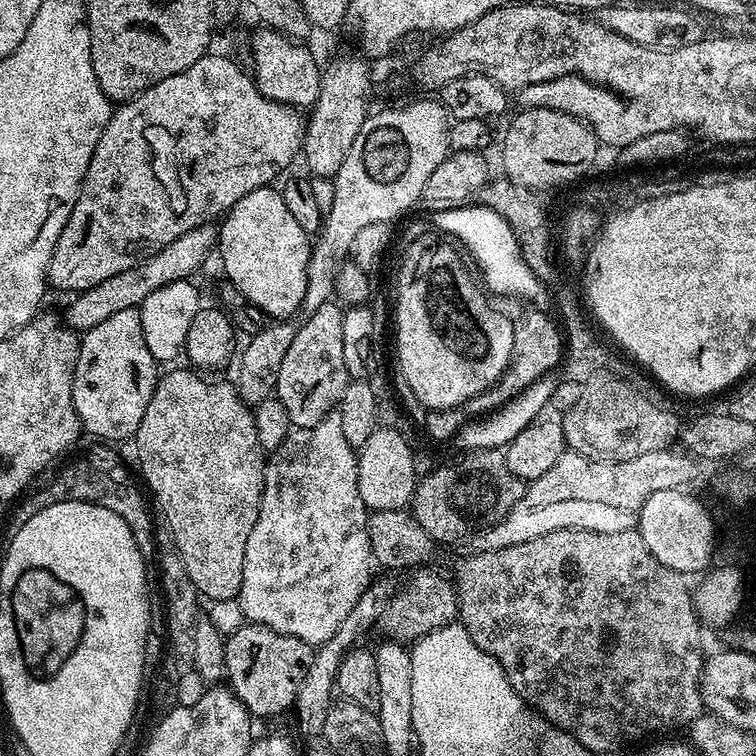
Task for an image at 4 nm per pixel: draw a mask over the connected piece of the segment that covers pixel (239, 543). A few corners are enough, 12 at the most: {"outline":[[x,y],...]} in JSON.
{"outline":[[159,377],[134,443],[197,592],[235,600],[265,453],[235,383]]}

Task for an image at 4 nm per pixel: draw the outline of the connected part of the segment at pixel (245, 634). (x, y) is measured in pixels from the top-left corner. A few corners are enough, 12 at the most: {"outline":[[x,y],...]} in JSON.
{"outline":[[245,622],[224,641],[227,687],[253,717],[293,707],[313,645]]}

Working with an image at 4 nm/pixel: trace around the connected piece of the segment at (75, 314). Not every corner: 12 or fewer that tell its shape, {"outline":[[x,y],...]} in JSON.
{"outline":[[212,224],[79,293],[64,316],[83,334],[154,290],[195,277],[218,244]]}

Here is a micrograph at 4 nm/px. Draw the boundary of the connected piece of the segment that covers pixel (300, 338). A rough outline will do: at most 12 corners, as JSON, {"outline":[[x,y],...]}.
{"outline":[[339,303],[301,323],[274,396],[293,429],[318,426],[350,379]]}

